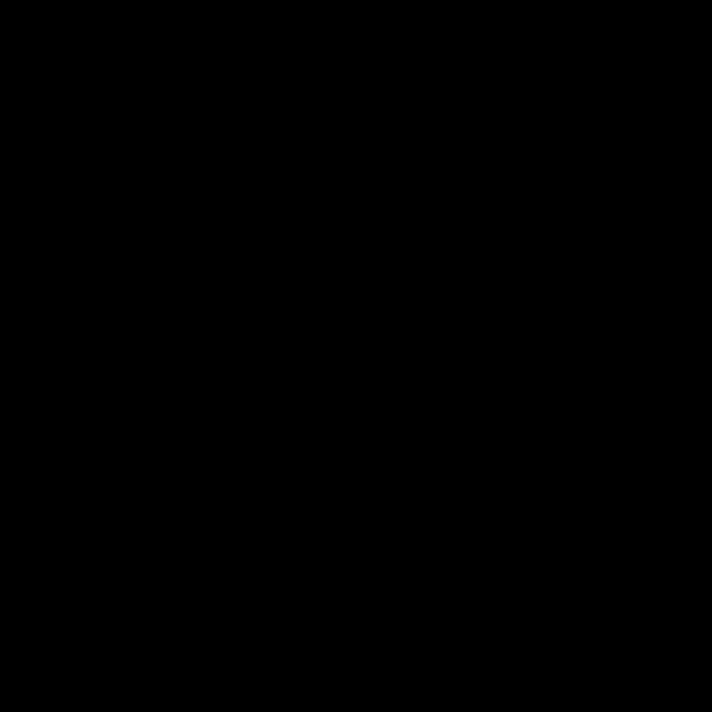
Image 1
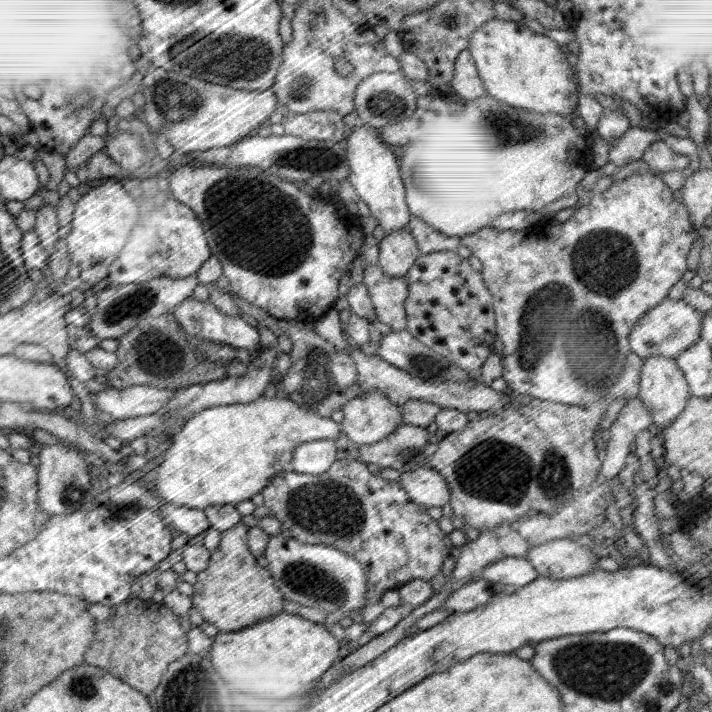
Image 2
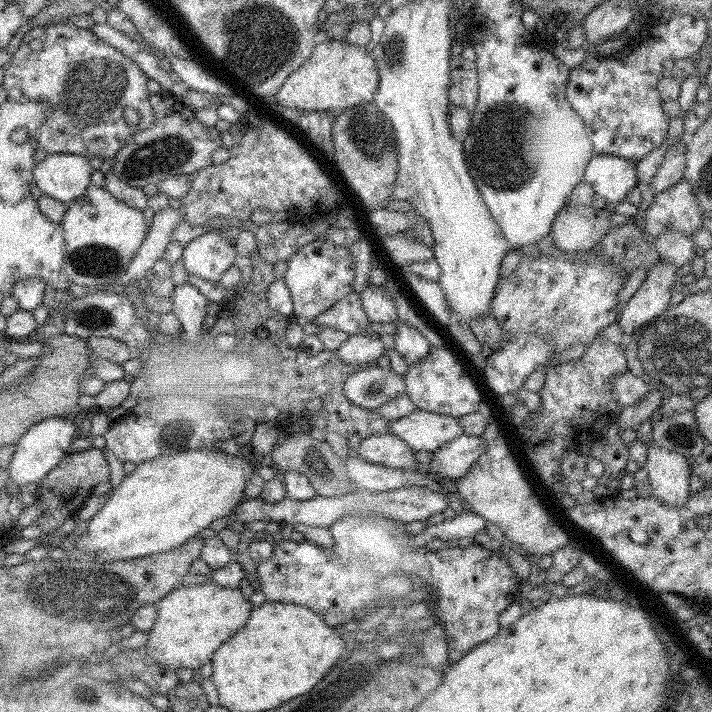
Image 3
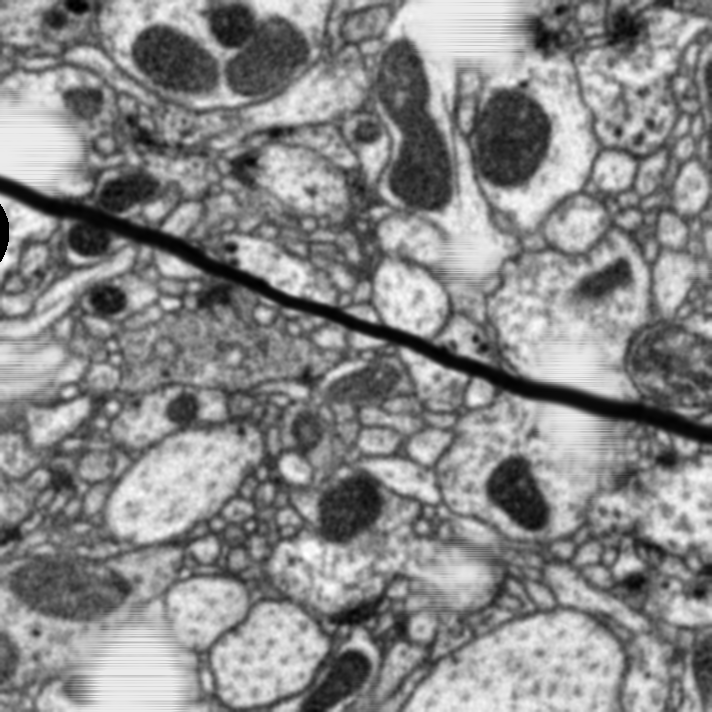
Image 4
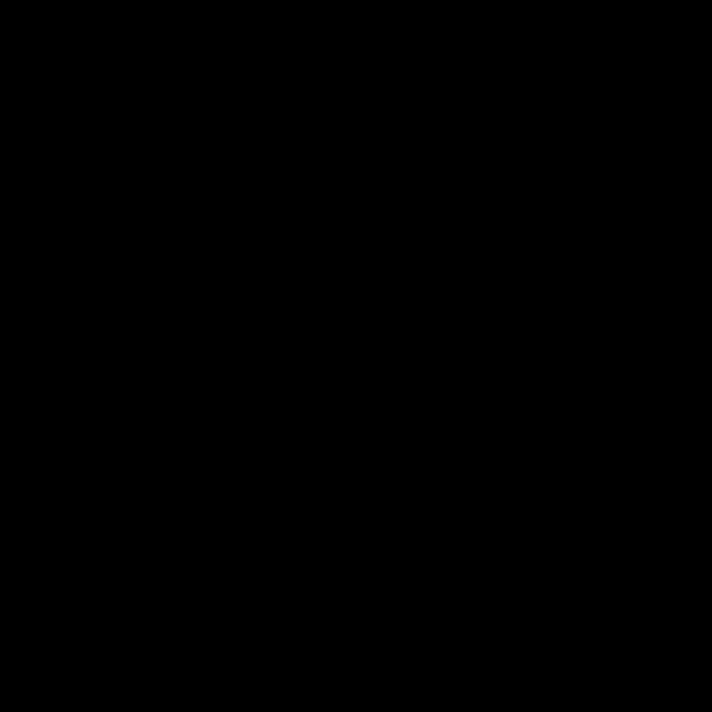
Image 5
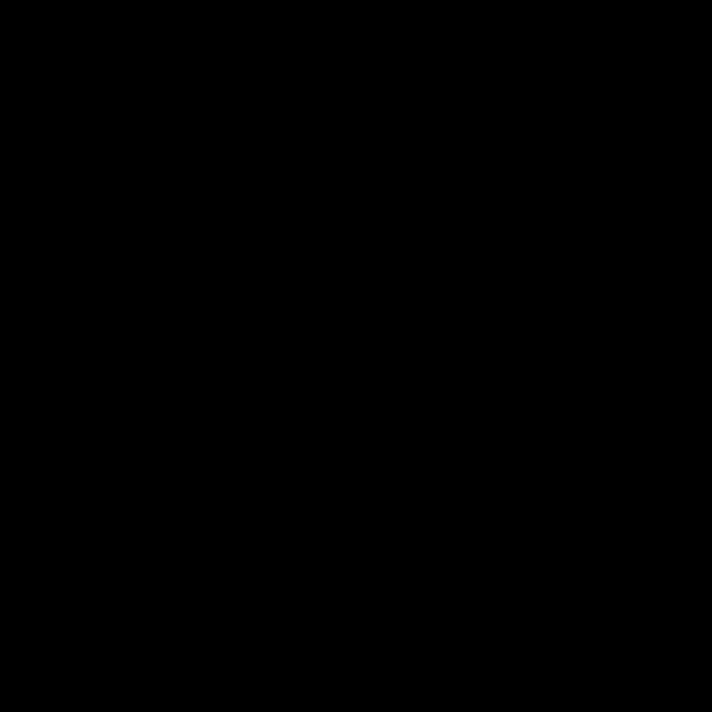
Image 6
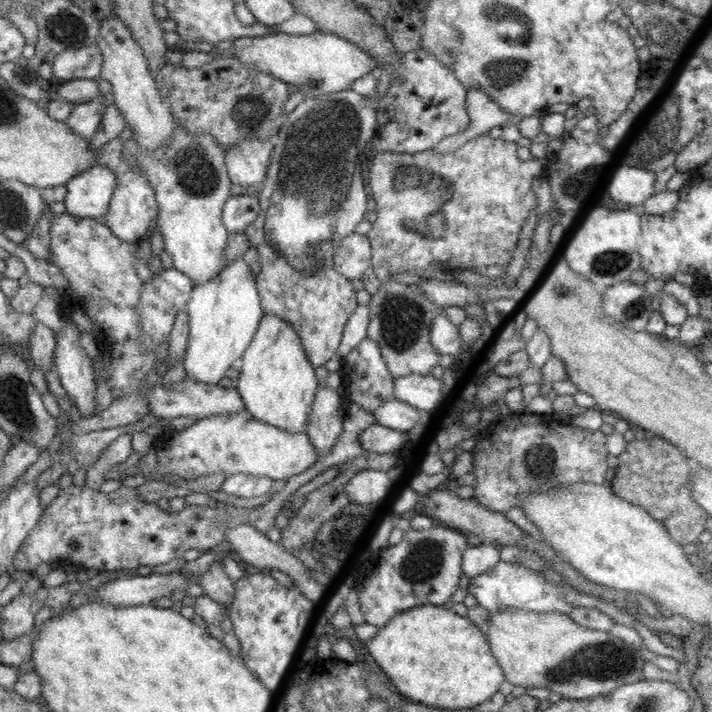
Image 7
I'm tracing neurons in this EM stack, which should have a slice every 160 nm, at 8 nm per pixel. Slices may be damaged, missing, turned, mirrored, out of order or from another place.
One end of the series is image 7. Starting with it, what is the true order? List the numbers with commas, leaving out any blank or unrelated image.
7, 3, 4, 2

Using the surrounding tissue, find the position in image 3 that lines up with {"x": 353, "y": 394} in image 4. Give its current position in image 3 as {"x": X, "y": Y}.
{"x": 359, "y": 401}

